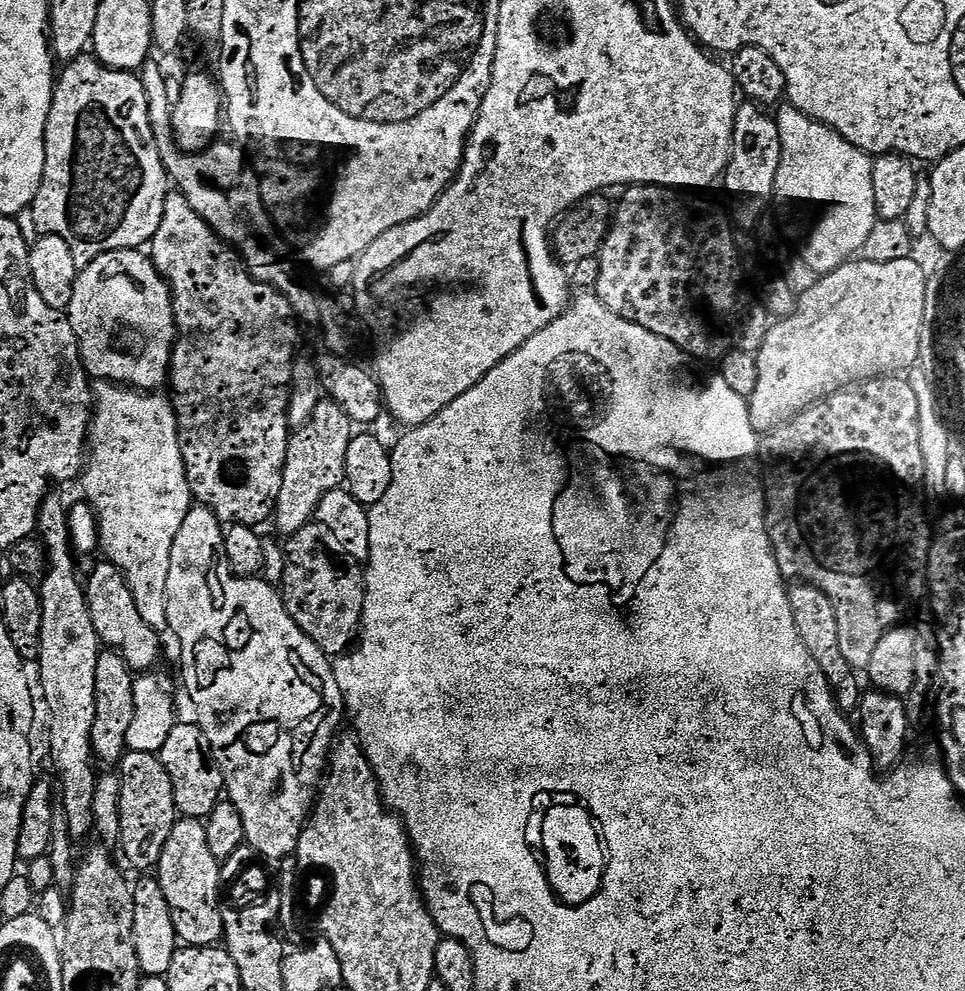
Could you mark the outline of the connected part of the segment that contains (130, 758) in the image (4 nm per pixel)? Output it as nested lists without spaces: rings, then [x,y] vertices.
[[[131,750],[126,751],[120,760],[118,775],[121,784],[120,836],[124,840],[124,852],[132,860],[159,861],[178,819],[178,793],[172,775],[164,769],[157,753]]]

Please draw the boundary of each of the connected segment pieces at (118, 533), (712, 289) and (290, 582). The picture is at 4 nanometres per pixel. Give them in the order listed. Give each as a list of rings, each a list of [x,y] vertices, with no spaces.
[[[104,386],[99,389],[98,395],[94,400],[94,417],[90,425],[90,459],[86,464],[86,471],[83,473],[84,492],[87,503],[91,504],[98,519],[98,527],[100,530],[101,543],[106,546],[108,556],[117,564],[119,571],[125,580],[128,581],[130,590],[134,594],[134,598],[138,602],[138,610],[142,614],[142,618],[146,618],[146,622],[152,628],[164,630],[168,628],[168,579],[170,578],[170,558],[174,550],[174,542],[178,538],[178,534],[182,530],[184,520],[188,517],[188,511],[194,507],[194,497],[191,488],[188,487],[188,477],[184,471],[184,459],[182,458],[182,450],[180,445],[180,424],[176,421],[176,410],[173,407],[173,401],[164,394],[153,394],[148,390],[137,390],[127,386]]]
[[[638,184],[623,189],[624,197],[615,205],[614,217],[608,236],[600,248],[600,273],[594,292],[600,297],[600,301],[614,314],[658,334],[664,340],[669,340],[675,348],[687,354],[689,357],[697,356],[700,360],[719,361],[728,352],[735,348],[747,348],[749,350],[759,349],[764,341],[764,336],[770,327],[770,313],[764,307],[761,297],[752,293],[748,280],[744,277],[744,264],[742,259],[742,248],[736,245],[736,236],[732,233],[732,224],[728,216],[712,200],[707,200],[707,195],[693,194],[688,190],[677,190],[674,188],[659,188],[657,184]]]
[[[319,522],[310,523],[293,536],[287,537],[285,544],[288,545],[283,545],[282,548],[284,553],[282,595],[285,604],[288,605],[289,614],[296,619],[296,625],[324,651],[325,656],[339,658],[345,655],[357,643],[358,633],[364,623],[366,572],[361,561],[355,560],[344,549],[342,542],[334,538],[334,533]]]

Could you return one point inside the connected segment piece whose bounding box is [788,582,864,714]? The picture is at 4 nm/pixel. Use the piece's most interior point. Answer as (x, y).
(815, 615)

